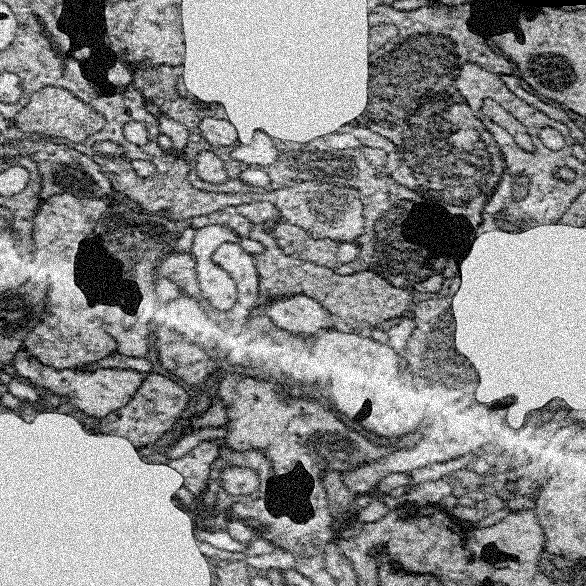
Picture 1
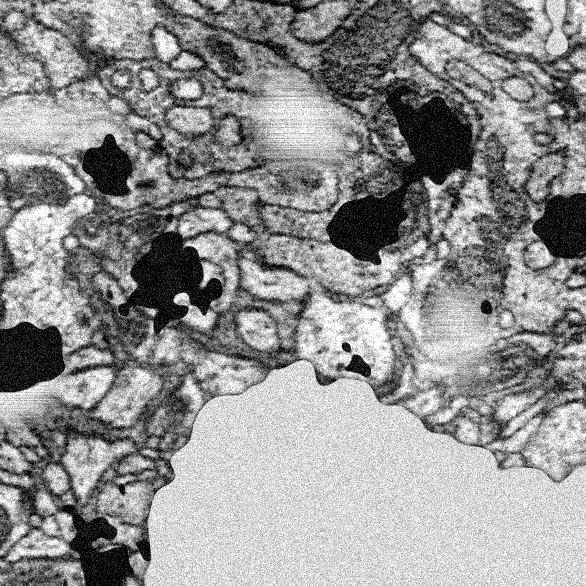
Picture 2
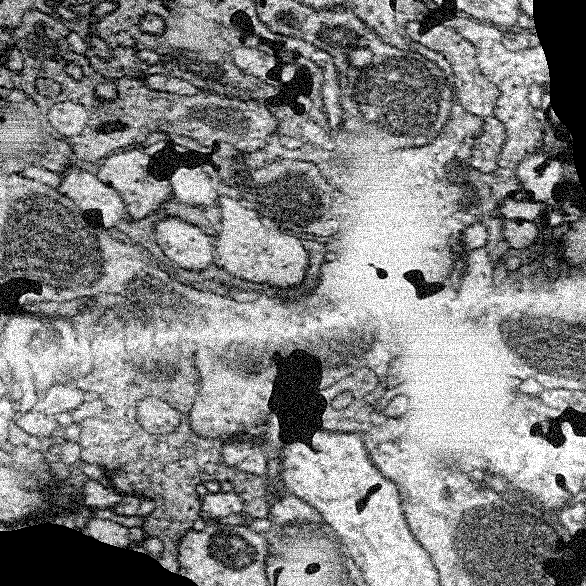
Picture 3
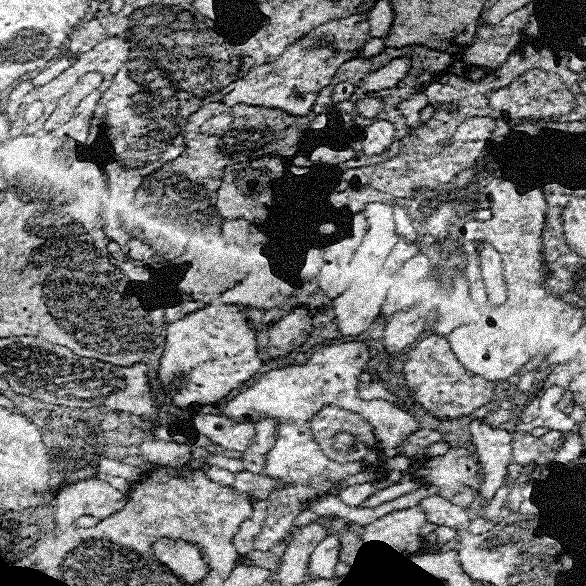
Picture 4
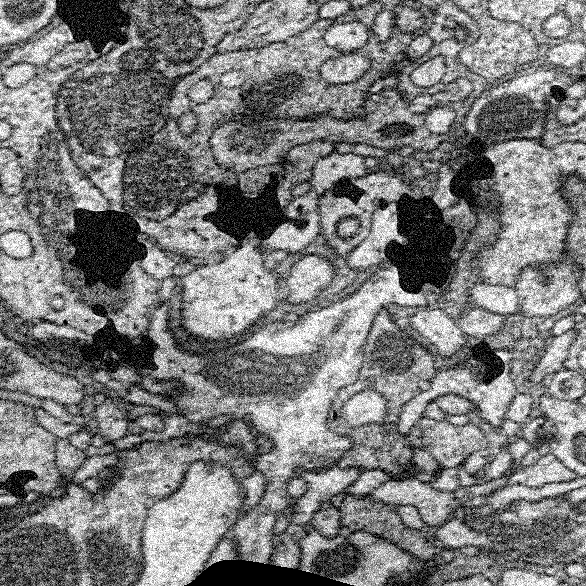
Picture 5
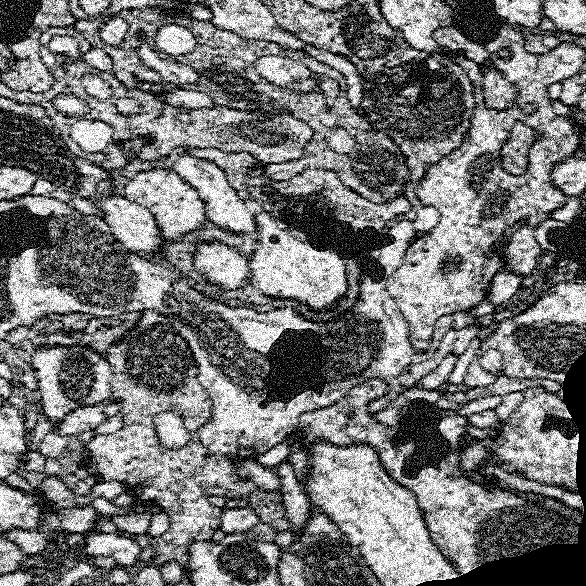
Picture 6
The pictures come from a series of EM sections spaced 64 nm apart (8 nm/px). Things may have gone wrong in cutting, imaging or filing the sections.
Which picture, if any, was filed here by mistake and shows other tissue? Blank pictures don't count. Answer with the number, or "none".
none

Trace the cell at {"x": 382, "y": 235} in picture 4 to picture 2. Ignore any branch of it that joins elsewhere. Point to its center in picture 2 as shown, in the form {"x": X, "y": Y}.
{"x": 198, "y": 220}

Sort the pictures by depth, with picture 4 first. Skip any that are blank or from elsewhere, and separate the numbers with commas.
4, 1, 2, 5, 6, 3

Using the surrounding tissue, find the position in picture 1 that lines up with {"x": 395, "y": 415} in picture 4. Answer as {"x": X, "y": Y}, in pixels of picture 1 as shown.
{"x": 195, "y": 453}

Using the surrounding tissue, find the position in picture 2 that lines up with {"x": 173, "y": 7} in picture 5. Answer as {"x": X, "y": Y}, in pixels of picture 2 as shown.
{"x": 354, "y": 38}

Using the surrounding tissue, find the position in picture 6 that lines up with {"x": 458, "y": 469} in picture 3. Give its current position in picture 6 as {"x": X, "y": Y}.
{"x": 474, "y": 474}

